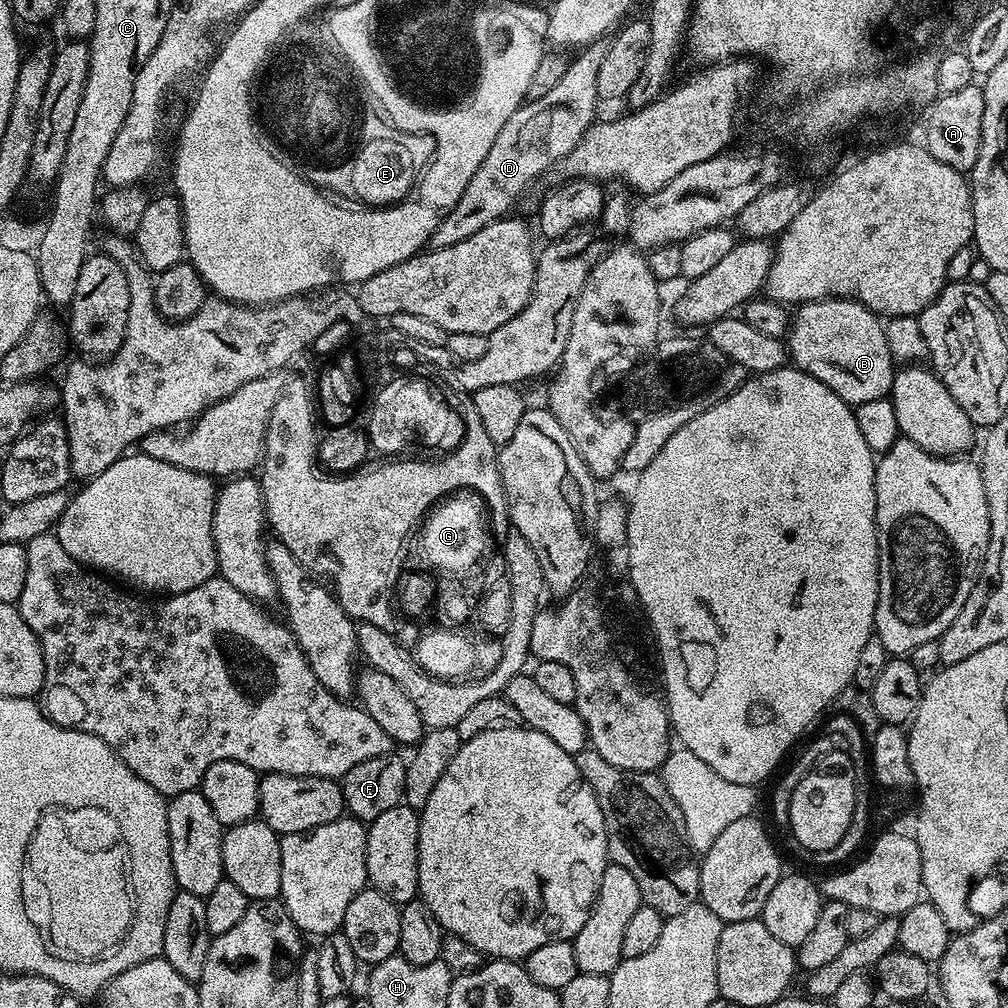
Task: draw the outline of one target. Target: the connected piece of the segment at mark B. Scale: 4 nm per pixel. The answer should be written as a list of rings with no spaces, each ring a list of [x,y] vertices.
[[[847,296],[810,300],[799,305],[791,317],[786,351],[795,367],[818,378],[847,404],[883,400],[891,393],[896,377],[884,326],[885,321],[865,304]]]

